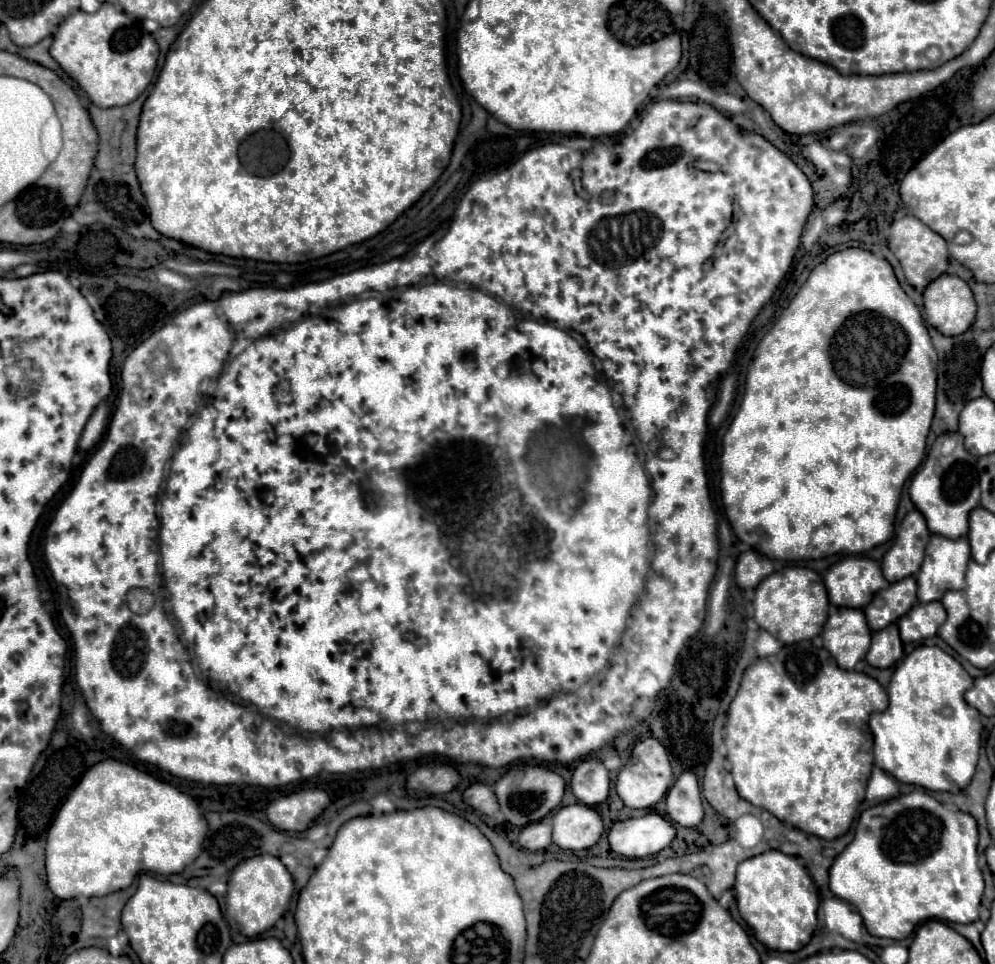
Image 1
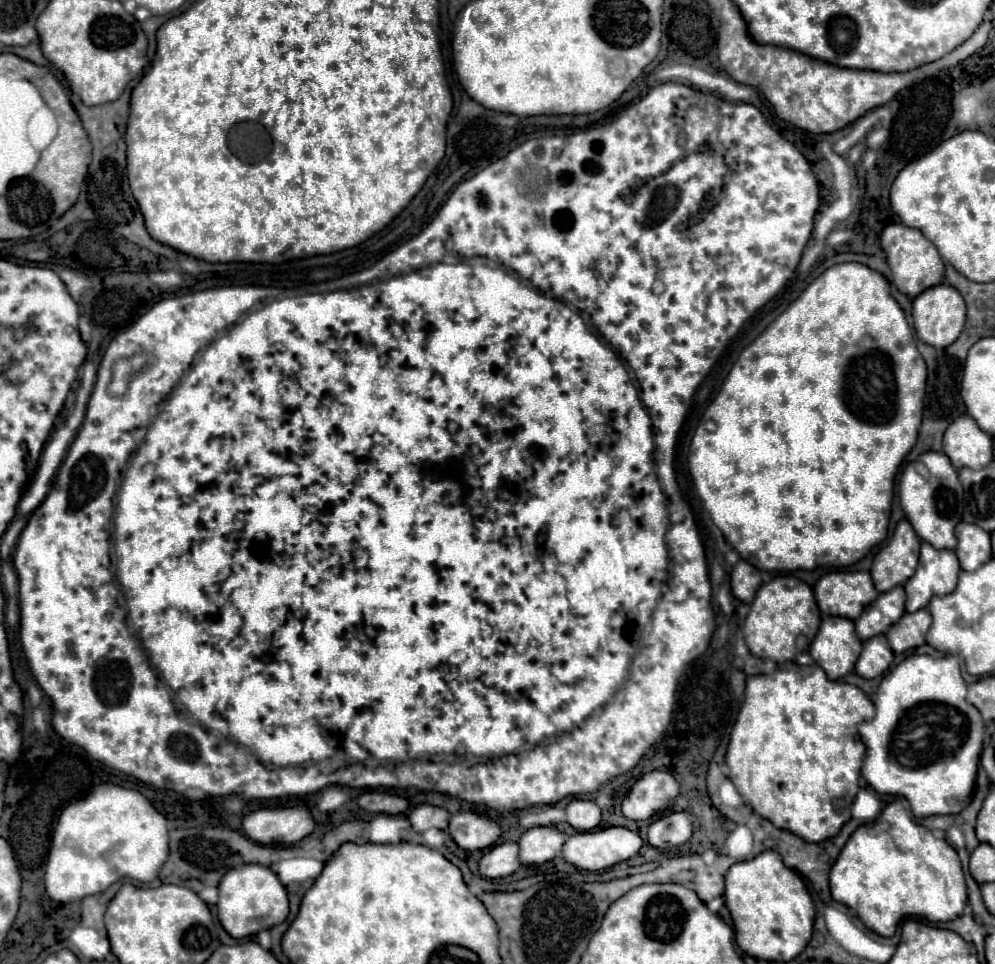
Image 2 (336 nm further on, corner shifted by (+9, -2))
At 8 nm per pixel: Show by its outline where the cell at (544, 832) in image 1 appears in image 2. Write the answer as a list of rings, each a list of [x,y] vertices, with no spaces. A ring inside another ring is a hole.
[[[504,842],[492,846],[480,860],[480,872],[486,878],[506,878],[520,868],[518,844]]]

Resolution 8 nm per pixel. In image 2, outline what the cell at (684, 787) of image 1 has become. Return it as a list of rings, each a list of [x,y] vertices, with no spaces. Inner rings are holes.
[[[670,812],[654,820],[648,828],[648,844],[654,848],[674,848],[692,836],[692,822],[686,812]]]

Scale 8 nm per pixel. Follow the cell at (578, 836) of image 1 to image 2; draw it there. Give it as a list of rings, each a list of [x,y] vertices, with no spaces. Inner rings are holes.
[[[536,826],[522,834],[518,840],[520,846],[520,862],[522,864],[542,864],[556,858],[562,850],[562,842],[566,842],[566,834],[556,826]]]

